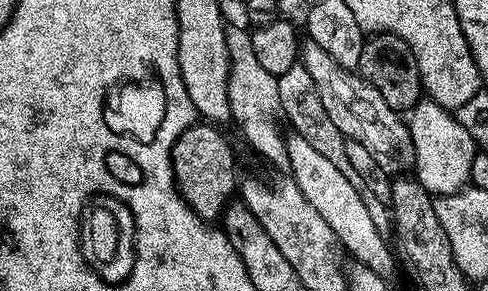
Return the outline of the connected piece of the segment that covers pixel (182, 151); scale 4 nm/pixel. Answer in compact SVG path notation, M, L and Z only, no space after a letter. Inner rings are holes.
M196 123L192 127L187 127L171 150L175 184L183 199L204 221L215 221L222 216L230 204L234 189L236 192L239 181L239 177L235 175L233 149L218 129L218 126L211 123Z

